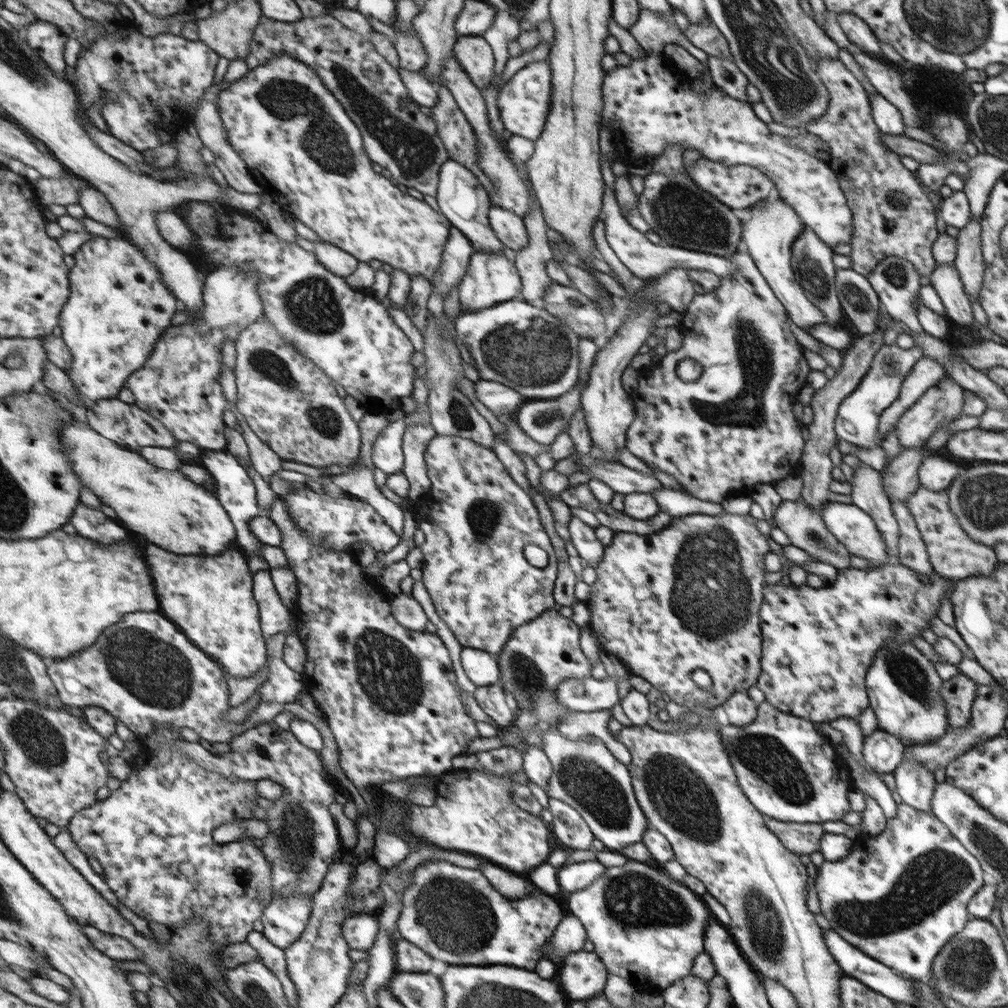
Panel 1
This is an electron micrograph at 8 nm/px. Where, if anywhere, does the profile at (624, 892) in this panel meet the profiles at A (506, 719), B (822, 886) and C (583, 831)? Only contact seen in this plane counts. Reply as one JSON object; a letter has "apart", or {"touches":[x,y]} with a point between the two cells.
{"A":"apart","B":"apart","C":"apart"}

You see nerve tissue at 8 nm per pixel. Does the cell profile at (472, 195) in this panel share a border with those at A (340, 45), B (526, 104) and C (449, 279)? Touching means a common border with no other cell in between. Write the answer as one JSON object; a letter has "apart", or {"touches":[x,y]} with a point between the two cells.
{"A":{"touches":[439,177]},"B":"apart","C":{"touches":[464,235]}}

